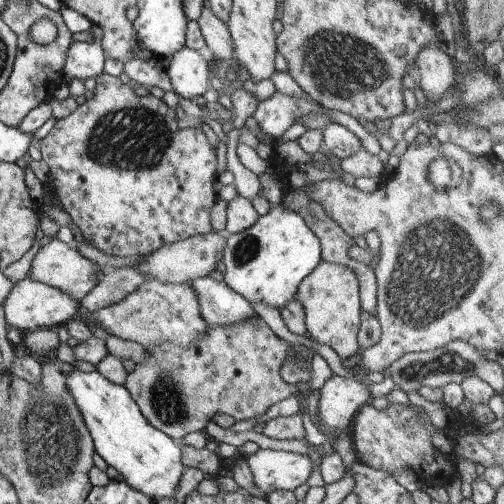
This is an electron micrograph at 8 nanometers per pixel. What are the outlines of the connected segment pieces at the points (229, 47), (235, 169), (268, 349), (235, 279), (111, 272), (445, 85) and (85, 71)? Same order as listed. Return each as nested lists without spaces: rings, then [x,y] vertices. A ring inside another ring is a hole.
[[[207,4],[203,5],[202,12],[195,22],[205,41],[206,54],[233,63],[234,46],[227,27]]]
[[[234,127],[229,130],[226,146],[226,170],[234,176],[233,185],[239,197],[251,201],[260,194],[258,176],[247,170],[238,159],[236,144],[238,143],[239,130]]]
[[[259,318],[257,321],[250,319],[249,321],[244,321],[243,323],[236,325],[208,326],[204,336],[199,341],[196,341],[196,344],[193,347],[180,347],[176,344],[164,342],[157,347],[147,349],[146,351],[148,352],[148,356],[146,359],[136,363],[135,369],[126,376],[125,382],[122,385],[127,389],[127,392],[135,401],[135,404],[138,406],[139,412],[142,413],[143,418],[153,428],[156,428],[159,432],[166,434],[169,438],[172,438],[176,443],[178,443],[186,434],[205,431],[204,428],[207,421],[211,420],[215,413],[226,414],[233,418],[234,421],[246,421],[247,419],[253,419],[254,417],[263,415],[266,410],[273,407],[276,402],[279,402],[280,400],[283,400],[283,398],[287,398],[295,393],[298,389],[298,385],[285,383],[279,375],[279,368],[281,368],[281,364],[283,364],[287,358],[286,354],[288,352],[288,348],[289,345],[285,341],[273,335],[273,332],[269,327],[267,327],[262,320],[259,320]]]
[[[281,204],[270,206],[269,212],[260,216],[248,229],[225,236],[220,256],[223,262],[222,281],[248,302],[262,302],[278,310],[295,297],[296,288],[321,260],[320,244],[312,230],[296,213]]]
[[[131,267],[106,268],[95,286],[78,302],[79,308],[97,313],[123,300],[144,280],[145,277]]]
[[[431,43],[417,54],[414,64],[417,66],[419,86],[427,102],[435,102],[447,94],[453,86],[454,68],[440,45]]]
[[[70,42],[62,66],[60,82],[69,84],[75,78],[80,81],[95,79],[103,72],[104,59],[104,52],[99,42]]]

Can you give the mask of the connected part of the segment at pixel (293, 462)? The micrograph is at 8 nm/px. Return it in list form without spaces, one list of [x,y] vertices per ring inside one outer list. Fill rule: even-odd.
[[[259,449],[254,455],[244,456],[252,472],[252,484],[265,498],[273,491],[291,491],[301,486],[310,475],[311,464],[307,456],[283,450]]]

